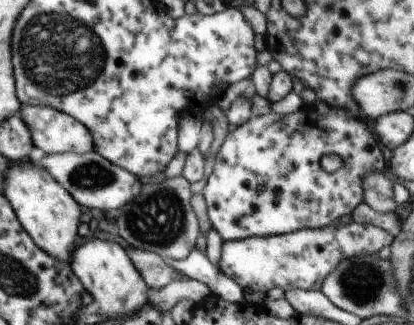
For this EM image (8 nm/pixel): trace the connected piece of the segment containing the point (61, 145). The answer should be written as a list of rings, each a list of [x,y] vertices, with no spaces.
[[[22,105],[19,116],[27,124],[33,144],[47,155],[75,152],[87,154],[94,150],[94,138],[82,122],[55,110],[55,107]]]

